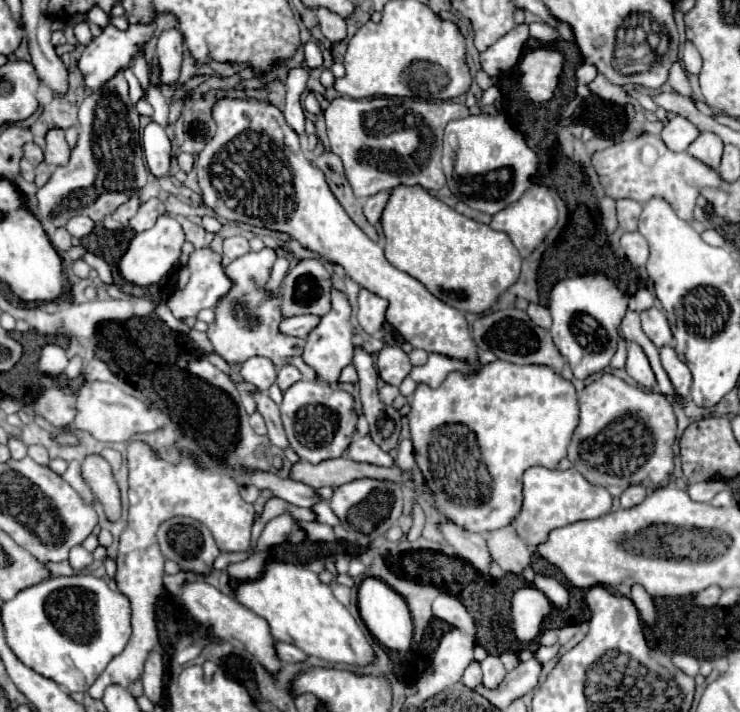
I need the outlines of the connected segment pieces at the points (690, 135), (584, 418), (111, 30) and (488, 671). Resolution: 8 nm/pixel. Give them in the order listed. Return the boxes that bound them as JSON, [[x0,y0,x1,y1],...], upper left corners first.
[[661,116,699,152],[567,374,677,494],[79,24,155,90],[481,654,507,688]]

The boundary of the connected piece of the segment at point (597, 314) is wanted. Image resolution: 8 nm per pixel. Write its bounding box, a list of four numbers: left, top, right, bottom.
[549,274,627,380]

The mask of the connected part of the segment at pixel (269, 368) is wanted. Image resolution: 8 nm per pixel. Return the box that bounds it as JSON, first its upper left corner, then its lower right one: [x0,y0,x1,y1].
[241,356,277,392]

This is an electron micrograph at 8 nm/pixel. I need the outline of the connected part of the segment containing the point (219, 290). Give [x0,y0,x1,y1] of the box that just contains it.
[167,248,233,318]

